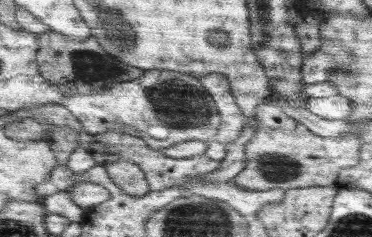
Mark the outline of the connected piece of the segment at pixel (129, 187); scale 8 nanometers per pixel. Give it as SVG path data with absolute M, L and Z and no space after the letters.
M117 160L115 164L105 166L105 169L110 179L127 194L141 196L150 191L142 168L133 162Z

